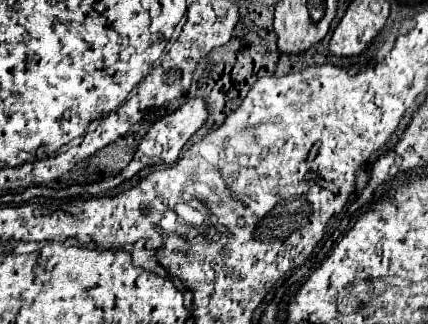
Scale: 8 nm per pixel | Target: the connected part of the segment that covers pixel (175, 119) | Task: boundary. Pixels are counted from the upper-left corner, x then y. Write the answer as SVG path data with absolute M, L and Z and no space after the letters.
M201 98L189 100L189 102L183 104L179 110L175 110L173 114L161 118L159 122L153 124L153 128L149 128L149 132L143 136L143 140L141 140L139 146L137 146L137 152L135 152L135 156L133 156L133 162L131 162L127 168L123 168L123 170L121 170L117 176L113 176L113 178L107 178L107 180L103 180L103 182L97 182L97 184L91 186L91 188L83 188L83 192L87 192L87 194L99 194L99 192L103 192L103 190L109 190L109 188L113 188L113 186L117 186L117 184L129 180L129 178L135 176L141 168L145 168L145 166L149 166L149 164L153 164L153 162L155 162L155 164L159 164L159 162L173 164L173 162L179 158L181 148L185 146L185 142L191 138L191 134L193 134L205 120L207 120L207 110L205 110L203 100L201 100Z

